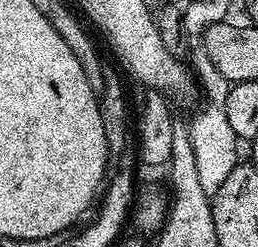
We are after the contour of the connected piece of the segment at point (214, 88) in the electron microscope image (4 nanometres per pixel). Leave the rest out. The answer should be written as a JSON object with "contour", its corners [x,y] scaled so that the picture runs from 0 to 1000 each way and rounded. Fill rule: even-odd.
{"contour":[[[764,206],[764,219],[752,223],[748,247],[740,243],[740,279],[756,300],[756,328],[775,372],[779,360],[795,372],[795,413],[783,417],[764,478],[729,494],[740,599],[756,607],[756,680],[764,680],[787,773],[802,773],[818,806],[833,773],[864,757],[880,709],[895,709],[895,692],[926,660],[926,636],[919,636],[926,563],[911,530],[895,530],[895,498],[880,498],[880,449],[872,445],[872,405],[895,336],[864,320],[864,304],[849,304],[833,255],[802,239],[791,206]]]}

